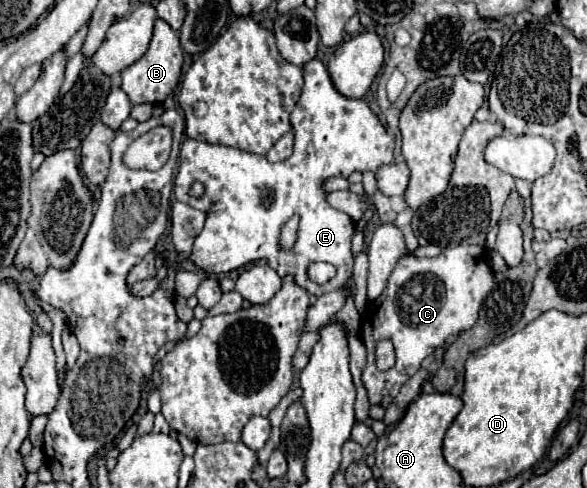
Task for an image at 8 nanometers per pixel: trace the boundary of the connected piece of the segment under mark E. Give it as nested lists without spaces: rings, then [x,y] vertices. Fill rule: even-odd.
[[[309,61],[303,67],[303,77],[305,87],[301,99],[290,115],[294,145],[289,159],[269,163],[263,155],[187,139],[179,153],[185,157],[181,157],[175,177],[175,197],[199,211],[209,211],[205,227],[195,237],[191,251],[191,261],[201,271],[219,275],[267,259],[281,277],[287,273],[295,275],[301,287],[307,287],[311,295],[319,297],[327,291],[341,289],[351,277],[351,237],[355,231],[353,219],[325,201],[321,181],[333,175],[349,177],[353,171],[377,171],[381,165],[393,163],[395,141],[363,99],[347,99],[333,87],[321,61]],[[195,181],[205,185],[201,197],[189,195]],[[293,213],[301,217],[299,239],[291,249],[283,249],[279,245],[281,227]],[[315,261],[331,263],[337,269],[335,277],[327,283],[311,281],[307,267]]]

